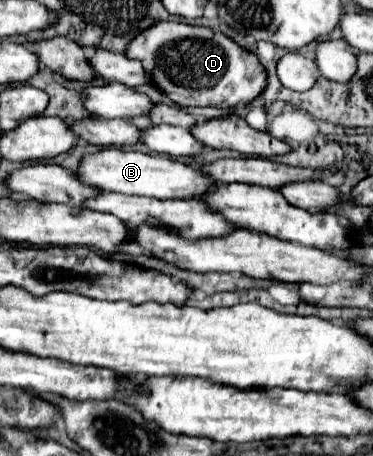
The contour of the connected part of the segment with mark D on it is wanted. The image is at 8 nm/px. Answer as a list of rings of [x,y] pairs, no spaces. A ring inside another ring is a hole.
[[[174,20],[156,22],[154,26],[140,30],[128,42],[124,54],[140,60],[152,84],[182,108],[234,108],[238,104],[250,104],[266,86],[266,70],[252,52],[246,48],[240,50],[234,40],[204,26]]]

